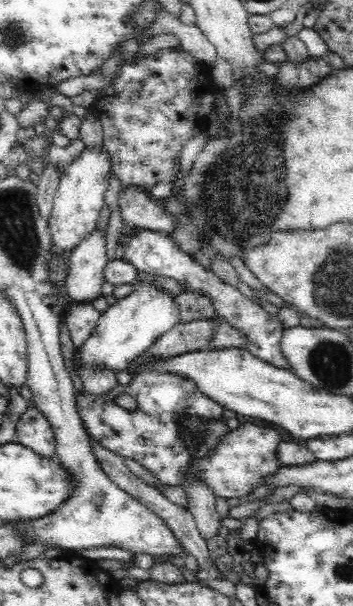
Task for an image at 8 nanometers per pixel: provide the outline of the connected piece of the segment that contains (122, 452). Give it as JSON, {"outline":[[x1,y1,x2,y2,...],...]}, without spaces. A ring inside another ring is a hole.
{"outline":[[142,372,132,375,126,387,117,385,104,398,86,392,77,393,75,404,90,441,96,440,102,448,123,458,136,460,168,486,181,485,185,466,191,459,181,439,180,425,184,419,202,418,209,422,223,417,222,404,202,394,193,381,174,372],[123,393,136,399,136,410,128,411,116,403,117,397],[103,415,107,417,106,426,102,424]]}

